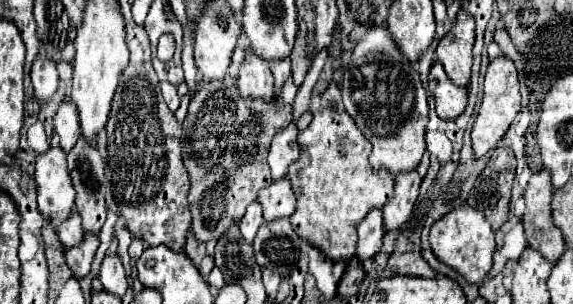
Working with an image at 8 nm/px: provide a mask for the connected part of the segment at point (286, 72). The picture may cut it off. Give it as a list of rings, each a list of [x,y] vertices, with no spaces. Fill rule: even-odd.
[[[289,59],[273,61],[273,63],[271,63],[271,71],[273,71],[273,77],[275,77],[275,99],[277,99],[277,103],[281,103],[279,89],[281,89],[281,85],[283,85],[283,81],[291,75],[291,63],[289,63]]]

